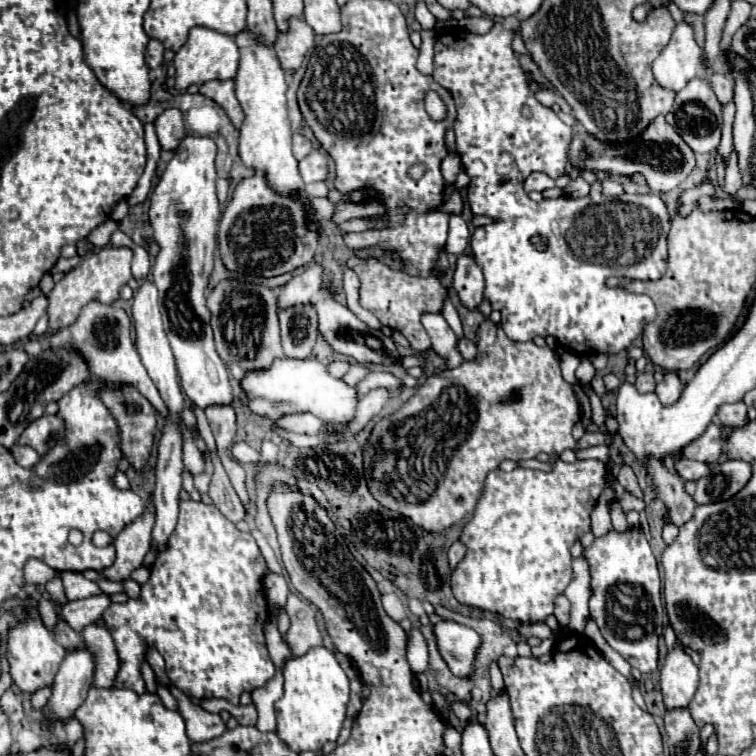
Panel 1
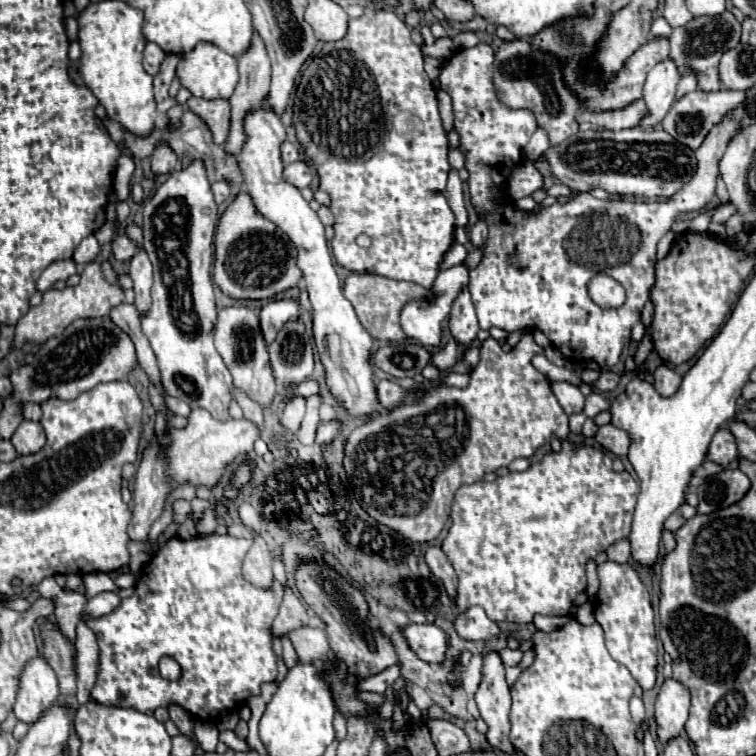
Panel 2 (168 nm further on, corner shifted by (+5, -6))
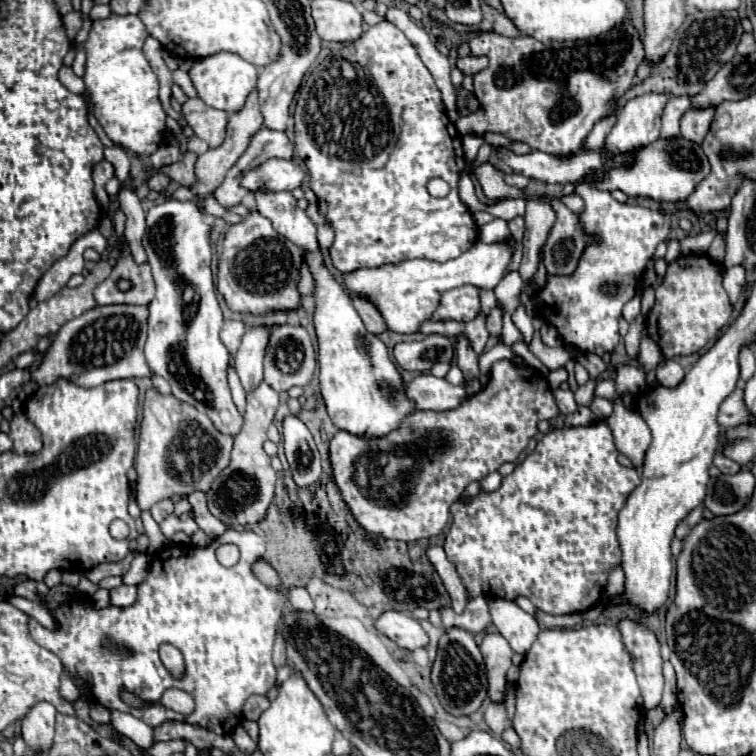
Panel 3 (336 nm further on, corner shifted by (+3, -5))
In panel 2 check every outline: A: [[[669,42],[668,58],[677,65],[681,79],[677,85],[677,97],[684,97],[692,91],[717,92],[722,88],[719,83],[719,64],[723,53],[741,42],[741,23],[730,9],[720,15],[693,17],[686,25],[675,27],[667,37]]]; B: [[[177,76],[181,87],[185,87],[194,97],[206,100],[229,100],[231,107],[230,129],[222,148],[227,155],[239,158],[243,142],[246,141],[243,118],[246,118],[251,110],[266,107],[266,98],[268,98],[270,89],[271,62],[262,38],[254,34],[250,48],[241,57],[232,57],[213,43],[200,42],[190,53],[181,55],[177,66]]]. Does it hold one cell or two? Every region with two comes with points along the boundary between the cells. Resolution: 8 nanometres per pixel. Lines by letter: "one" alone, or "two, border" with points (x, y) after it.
A: two, border (681, 76), (692, 73), (696, 77), (697, 89)
B: two, border (237, 57), (238, 79), (229, 99)

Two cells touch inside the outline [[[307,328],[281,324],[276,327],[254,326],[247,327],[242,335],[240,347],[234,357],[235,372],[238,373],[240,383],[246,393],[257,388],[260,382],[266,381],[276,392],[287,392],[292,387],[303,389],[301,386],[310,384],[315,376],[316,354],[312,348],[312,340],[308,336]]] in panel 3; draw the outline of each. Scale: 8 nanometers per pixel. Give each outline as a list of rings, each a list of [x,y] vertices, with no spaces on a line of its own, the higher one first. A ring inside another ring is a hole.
[[[273,326],[247,327],[234,357],[235,372],[246,393],[263,382],[263,364]]]
[[[281,324],[274,327],[270,335],[263,364],[263,381],[276,392],[287,392],[292,387],[303,389],[301,386],[310,384],[312,377],[315,380],[314,368],[317,357],[312,348],[312,340],[306,331],[307,328],[302,326]]]

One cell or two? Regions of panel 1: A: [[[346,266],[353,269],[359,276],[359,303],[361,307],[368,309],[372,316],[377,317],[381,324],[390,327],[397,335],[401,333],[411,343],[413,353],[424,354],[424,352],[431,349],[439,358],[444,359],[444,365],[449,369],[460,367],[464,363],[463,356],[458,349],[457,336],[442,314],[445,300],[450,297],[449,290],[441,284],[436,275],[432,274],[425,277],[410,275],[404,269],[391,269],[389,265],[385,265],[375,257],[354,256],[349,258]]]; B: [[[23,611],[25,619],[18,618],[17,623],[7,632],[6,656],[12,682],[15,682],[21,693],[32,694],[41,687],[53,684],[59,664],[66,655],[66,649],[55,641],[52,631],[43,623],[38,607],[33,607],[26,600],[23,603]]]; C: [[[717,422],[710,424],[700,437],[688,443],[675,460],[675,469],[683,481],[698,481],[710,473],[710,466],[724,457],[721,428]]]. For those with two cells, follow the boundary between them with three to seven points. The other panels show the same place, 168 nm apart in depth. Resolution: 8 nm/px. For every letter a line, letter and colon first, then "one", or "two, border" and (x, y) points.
A: two, border (441, 314), (426, 311), (420, 317), (422, 327), (431, 341), (431, 348)
B: one
C: two, border (677, 456), (699, 460), (709, 466)

